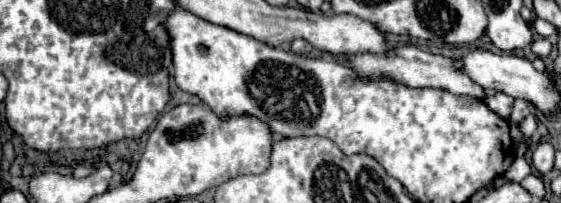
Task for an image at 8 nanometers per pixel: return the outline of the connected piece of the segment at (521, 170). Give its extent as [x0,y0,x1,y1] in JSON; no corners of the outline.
[503,156,531,182]

